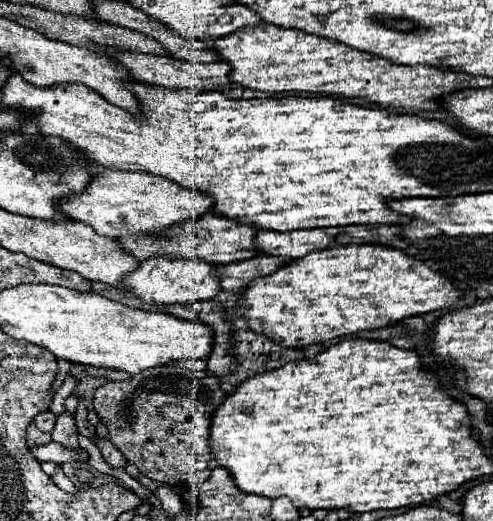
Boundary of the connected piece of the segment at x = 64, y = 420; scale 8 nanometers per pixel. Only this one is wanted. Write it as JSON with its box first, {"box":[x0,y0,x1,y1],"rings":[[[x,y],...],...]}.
{"box":[51,412,79,448],"rings":[[[69,412],[59,414],[57,422],[55,422],[55,430],[51,432],[51,438],[59,444],[65,444],[67,448],[75,448],[75,446],[79,446],[77,436],[79,436],[79,432],[77,432],[73,414],[69,414]]]}

